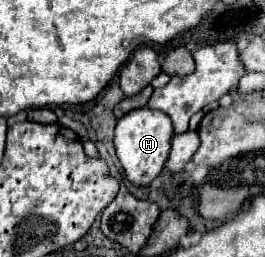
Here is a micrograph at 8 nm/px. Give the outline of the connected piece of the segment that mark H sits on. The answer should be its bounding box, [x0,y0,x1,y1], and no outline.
[115,108,173,186]

